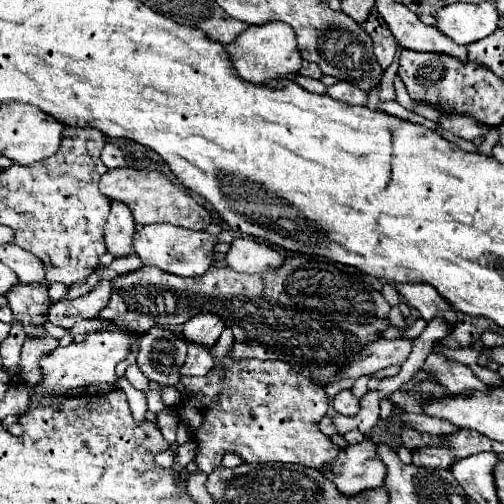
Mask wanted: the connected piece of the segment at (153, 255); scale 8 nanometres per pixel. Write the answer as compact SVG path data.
M166 223L142 226L142 230L138 230L134 236L134 250L144 266L156 266L160 270L166 270L178 276L202 276L214 262L216 244L218 244L218 238L208 232L184 230L178 226L168 226Z

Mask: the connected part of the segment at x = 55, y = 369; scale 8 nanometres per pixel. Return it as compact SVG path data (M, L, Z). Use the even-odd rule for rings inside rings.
M110 326L110 330L104 332L92 332L86 336L82 344L72 342L66 348L56 350L56 354L50 354L40 360L38 368L42 372L40 380L32 386L32 396L30 404L38 404L46 396L56 396L56 394L68 394L70 390L76 388L88 388L96 384L114 384L116 382L116 364L122 362L130 350L130 344L138 340L136 334L130 334L126 330L120 330L118 326Z

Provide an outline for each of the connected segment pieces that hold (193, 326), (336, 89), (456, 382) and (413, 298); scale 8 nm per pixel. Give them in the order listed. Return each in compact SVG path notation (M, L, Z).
M198 314L190 318L184 324L184 340L202 344L202 346L214 346L224 330L224 322L220 318L212 318L212 314Z
M336 82L334 86L328 88L328 94L332 98L348 102L348 104L366 104L366 98L368 98L366 92L362 92L360 88L352 86L350 82Z
M438 352L430 354L422 366L424 372L432 374L436 382L440 382L444 388L448 388L452 394L464 392L464 390L476 390L476 392L488 392L490 386L480 382L472 370L448 356L440 356Z
M396 284L396 290L406 300L406 304L410 304L412 308L416 308L420 312L420 316L424 320L434 318L436 314L448 314L448 318L452 318L452 324L456 324L456 310L452 310L452 306L448 306L444 300L440 300L440 296L436 294L436 290L432 290L432 286Z

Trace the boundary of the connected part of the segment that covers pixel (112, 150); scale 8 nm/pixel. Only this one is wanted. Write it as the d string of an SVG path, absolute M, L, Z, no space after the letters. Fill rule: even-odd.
M106 144L104 150L102 150L102 162L106 168L122 168L126 164L124 160L124 154L114 146L114 144Z

